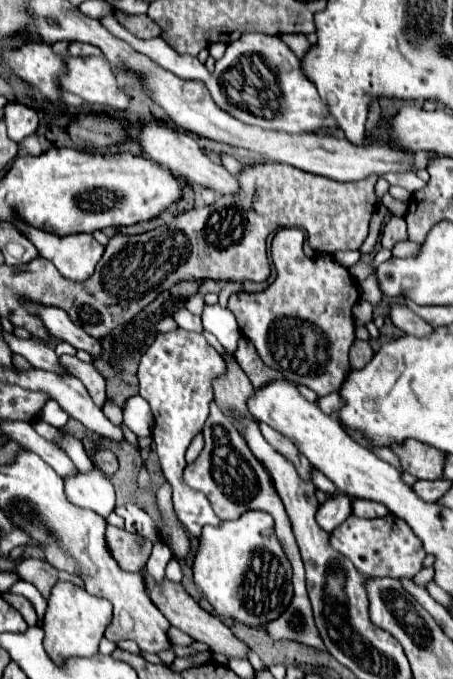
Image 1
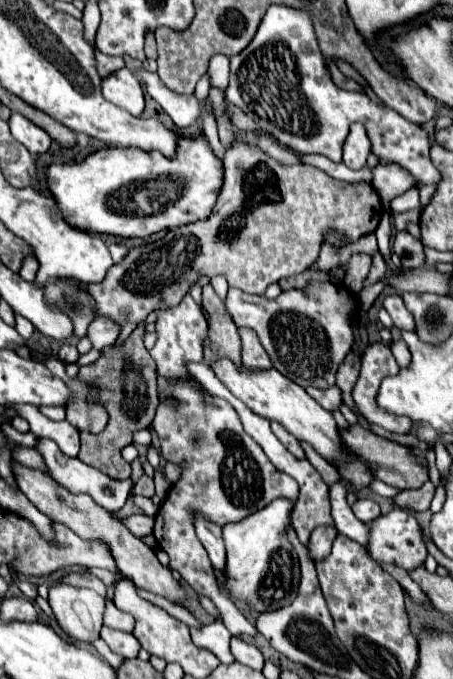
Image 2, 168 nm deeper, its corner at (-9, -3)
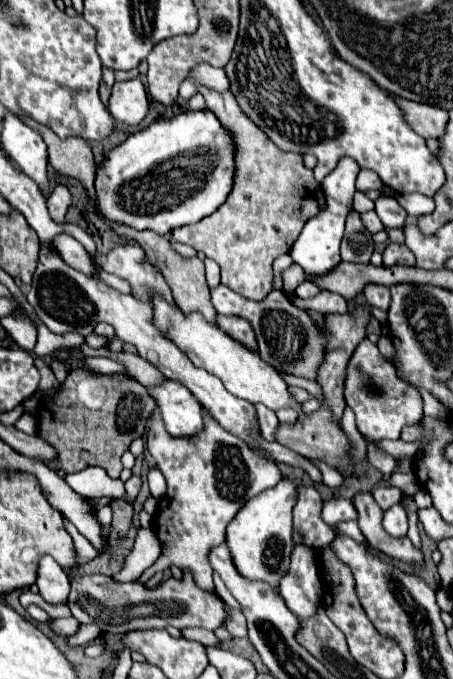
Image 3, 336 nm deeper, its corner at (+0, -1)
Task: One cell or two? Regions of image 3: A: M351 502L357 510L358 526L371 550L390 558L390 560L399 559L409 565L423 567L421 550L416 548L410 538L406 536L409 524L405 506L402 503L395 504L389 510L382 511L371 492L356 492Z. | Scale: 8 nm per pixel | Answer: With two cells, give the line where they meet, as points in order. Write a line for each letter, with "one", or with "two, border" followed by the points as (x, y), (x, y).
A: two, border (384, 511), (381, 521), (382, 526), (395, 537), (405, 536)

